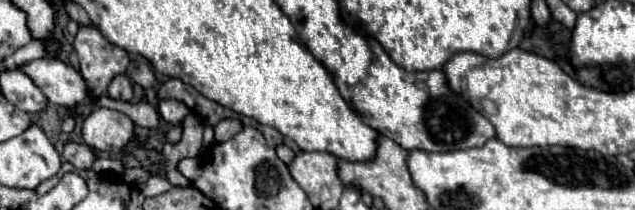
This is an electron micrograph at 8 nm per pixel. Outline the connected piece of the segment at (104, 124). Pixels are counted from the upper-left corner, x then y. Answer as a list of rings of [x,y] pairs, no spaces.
[[[95,109],[83,121],[83,141],[101,153],[121,153],[133,137],[133,121],[113,109]]]

